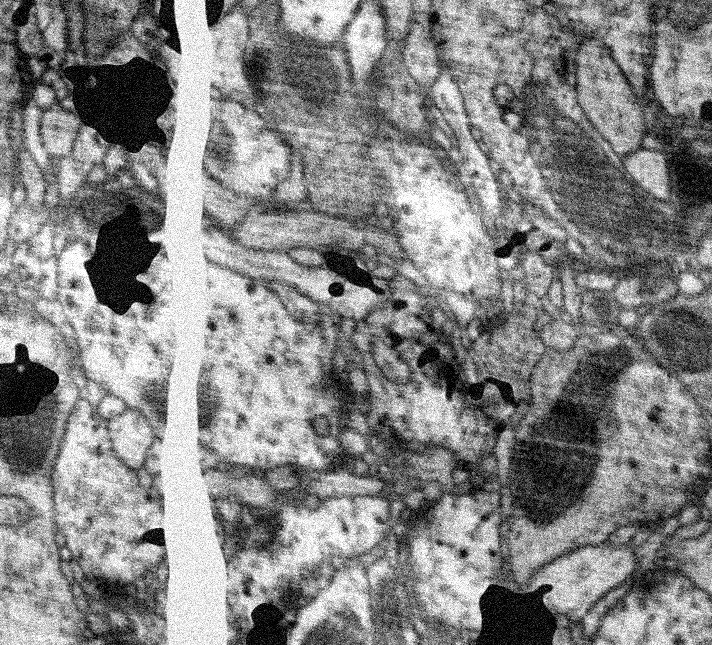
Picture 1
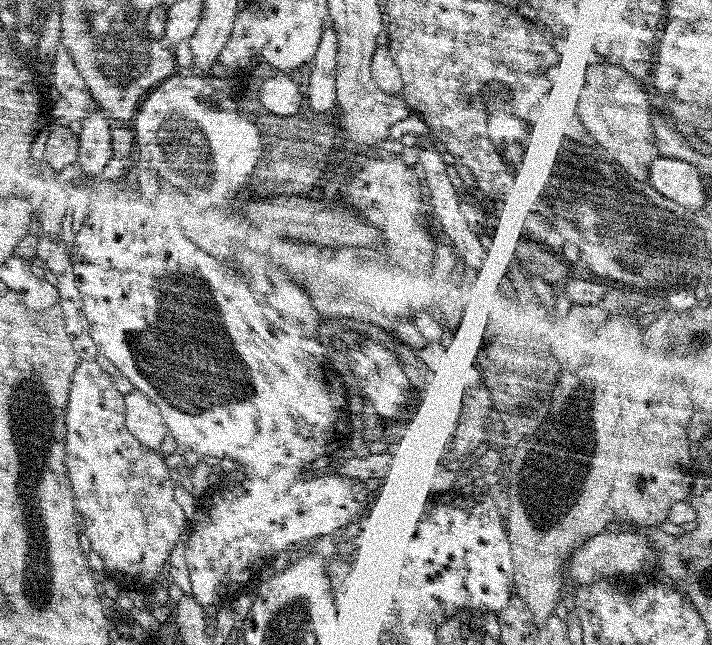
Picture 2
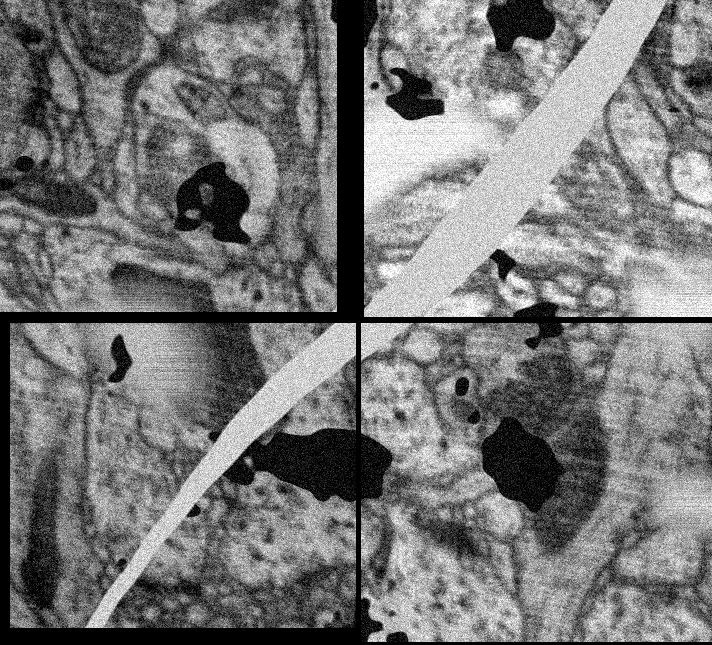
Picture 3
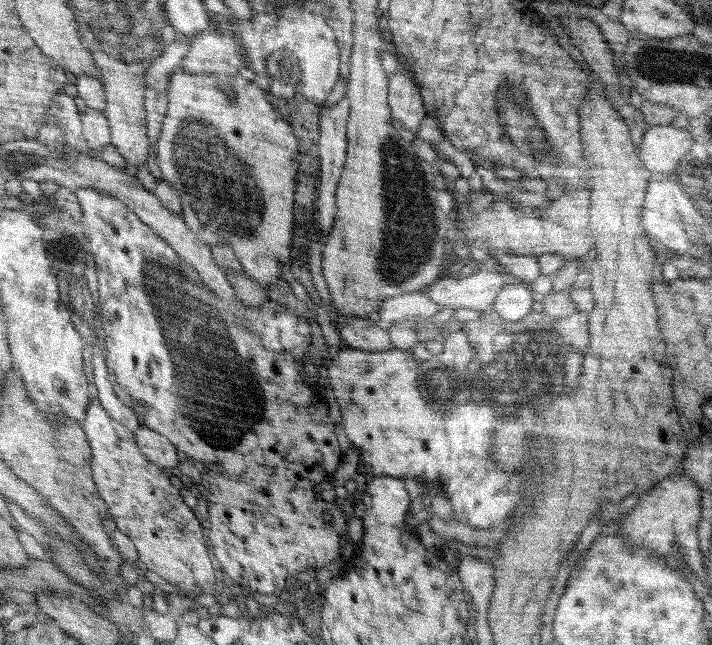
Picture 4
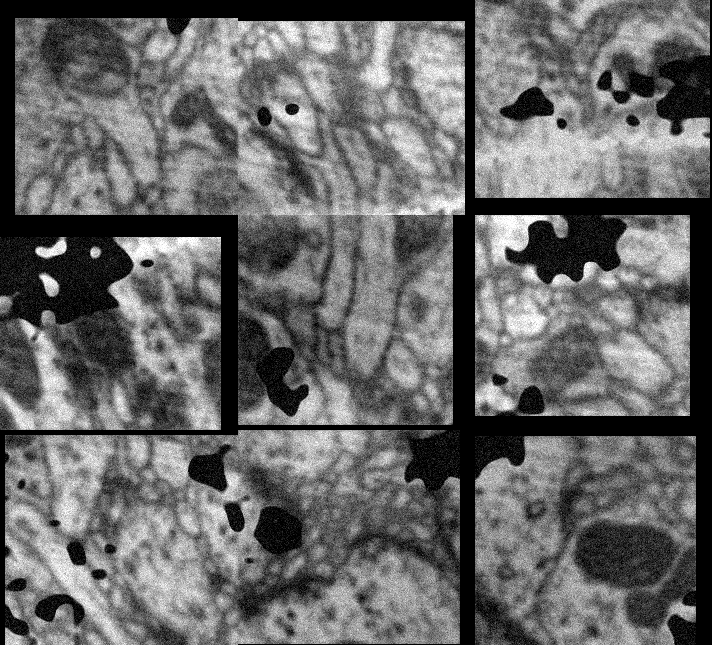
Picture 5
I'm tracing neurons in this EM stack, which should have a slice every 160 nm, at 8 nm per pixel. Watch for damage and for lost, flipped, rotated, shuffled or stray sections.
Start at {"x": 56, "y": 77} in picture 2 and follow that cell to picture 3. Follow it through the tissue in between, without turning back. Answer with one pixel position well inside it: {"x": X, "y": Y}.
{"x": 63, "y": 87}

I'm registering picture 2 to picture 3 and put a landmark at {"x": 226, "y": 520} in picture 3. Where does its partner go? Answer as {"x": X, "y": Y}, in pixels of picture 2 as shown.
{"x": 194, "y": 510}

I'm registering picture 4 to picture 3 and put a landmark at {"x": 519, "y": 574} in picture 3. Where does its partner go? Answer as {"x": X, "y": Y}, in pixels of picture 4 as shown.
{"x": 490, "y": 569}

